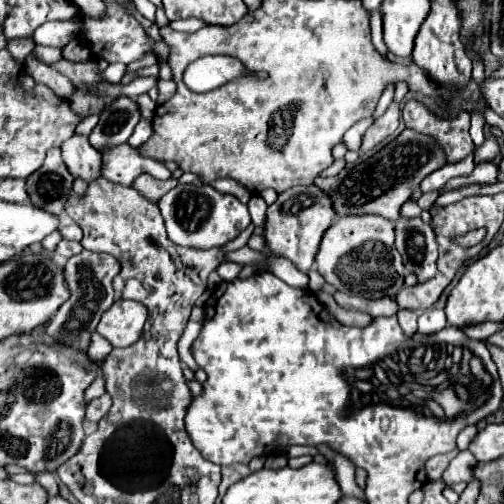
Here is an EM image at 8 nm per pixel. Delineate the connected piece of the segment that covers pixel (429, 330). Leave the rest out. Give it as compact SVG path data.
M428 308L424 310L424 314L420 314L418 318L418 332L424 334L434 334L438 330L442 330L446 326L446 314L440 308Z

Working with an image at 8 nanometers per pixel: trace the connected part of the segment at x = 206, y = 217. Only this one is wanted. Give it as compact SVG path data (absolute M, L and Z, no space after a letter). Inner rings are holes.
M204 182L178 184L158 200L158 206L164 216L168 238L180 246L190 248L220 248L226 242L234 240L250 224L246 204L242 204L232 194L222 194L210 188Z

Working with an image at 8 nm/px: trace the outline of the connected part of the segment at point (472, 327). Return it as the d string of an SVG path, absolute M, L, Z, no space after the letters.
M484 322L484 324L468 324L462 328L462 332L468 336L468 338L474 338L474 340L486 340L488 336L492 336L494 332L498 332L502 328L502 324L494 324L494 322Z

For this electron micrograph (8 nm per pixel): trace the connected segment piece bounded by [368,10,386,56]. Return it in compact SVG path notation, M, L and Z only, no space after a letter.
M370 10L368 16L370 16L370 26L372 26L372 44L382 56L386 56L386 46L382 42L382 16L378 10Z

